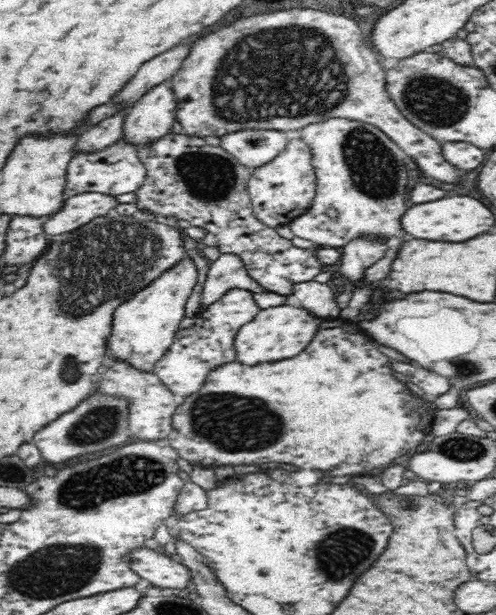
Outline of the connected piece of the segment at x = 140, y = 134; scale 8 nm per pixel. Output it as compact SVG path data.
M168 81L149 89L124 117L124 138L137 146L166 135L177 121L176 94Z

